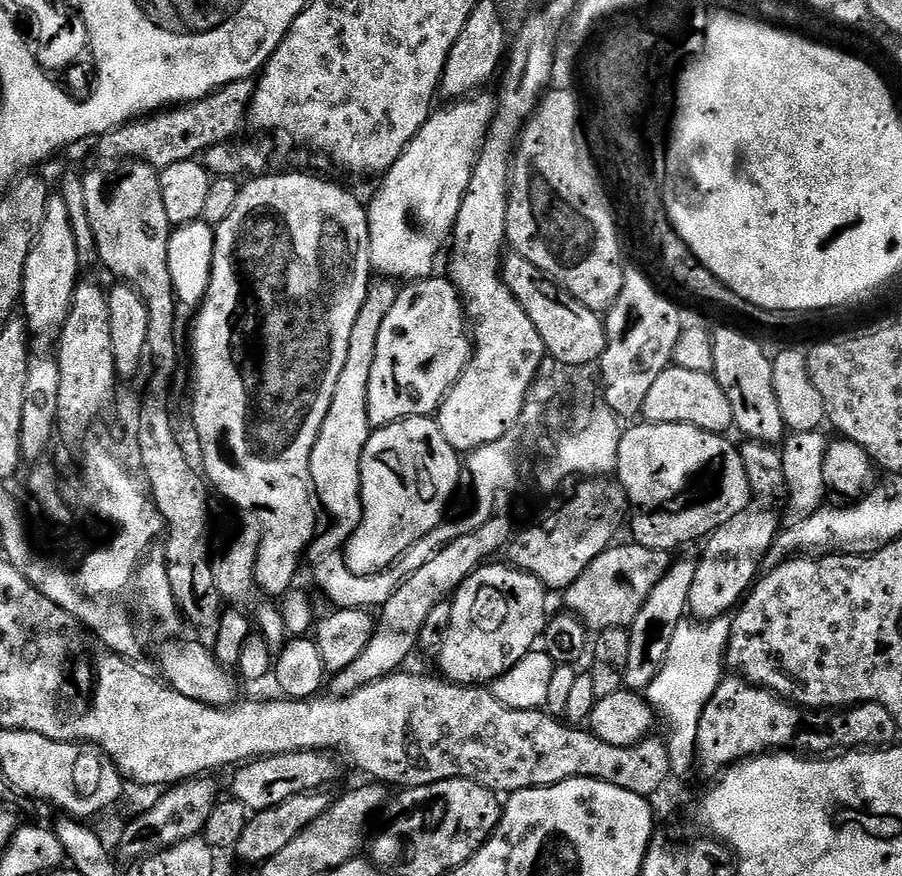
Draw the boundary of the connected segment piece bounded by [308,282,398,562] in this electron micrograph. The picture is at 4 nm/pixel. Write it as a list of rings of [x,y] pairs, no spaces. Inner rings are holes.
[[[392,282],[373,283],[368,289],[368,297],[354,322],[354,330],[350,330],[350,350],[346,350],[346,366],[342,366],[342,375],[338,378],[338,387],[334,389],[334,402],[330,402],[330,410],[326,410],[326,422],[322,422],[322,430],[318,430],[318,442],[311,451],[310,470],[313,495],[321,512],[317,515],[317,533],[308,551],[311,561],[320,560],[326,554],[340,552],[343,545],[353,539],[361,524],[361,458],[365,452],[366,442],[374,429],[368,417],[368,395],[370,394],[370,369],[374,366],[374,350],[378,346],[378,330],[382,330],[382,322],[386,322],[386,314],[390,314],[390,306],[396,301],[397,285]]]

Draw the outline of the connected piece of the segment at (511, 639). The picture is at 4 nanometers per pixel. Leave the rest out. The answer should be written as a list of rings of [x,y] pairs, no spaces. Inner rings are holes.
[[[507,562],[501,564],[485,563],[478,571],[466,578],[462,586],[451,597],[452,617],[450,626],[444,635],[444,645],[438,649],[440,668],[443,679],[465,686],[488,686],[502,674],[506,674],[524,655],[537,647],[538,641],[544,635],[544,627],[548,625],[549,589],[544,587],[538,578],[513,568]]]

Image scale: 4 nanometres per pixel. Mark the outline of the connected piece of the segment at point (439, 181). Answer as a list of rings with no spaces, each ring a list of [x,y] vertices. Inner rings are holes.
[[[488,94],[437,107],[398,162],[388,169],[380,193],[367,205],[372,266],[384,275],[381,277],[415,282],[433,275],[436,255],[444,239],[453,235],[466,186],[470,186],[480,148],[496,117],[497,97],[484,95]]]

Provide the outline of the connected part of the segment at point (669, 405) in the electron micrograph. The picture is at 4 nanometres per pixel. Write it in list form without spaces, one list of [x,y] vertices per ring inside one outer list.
[[[675,366],[658,374],[650,394],[646,394],[642,416],[649,424],[689,424],[721,434],[733,427],[730,402],[726,394],[722,394],[722,386],[718,386],[716,377],[711,372],[698,374],[698,370],[682,370]]]

